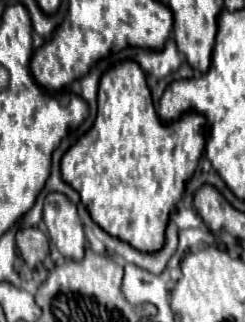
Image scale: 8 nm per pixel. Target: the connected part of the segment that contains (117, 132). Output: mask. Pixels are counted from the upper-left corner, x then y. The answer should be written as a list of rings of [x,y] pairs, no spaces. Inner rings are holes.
[[[123,62],[103,74],[95,124],[75,146],[67,150],[61,160],[61,174],[63,180],[79,192],[81,202],[95,224],[99,224],[107,234],[123,238],[123,242],[135,246],[135,250],[147,250],[151,254],[151,250],[159,250],[159,246],[163,246],[163,230],[167,228],[169,214],[177,208],[189,178],[197,170],[199,158],[205,150],[205,136],[207,120],[197,112],[187,112],[175,122],[161,122],[151,102],[145,72],[135,62]]]

